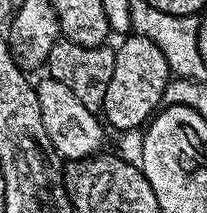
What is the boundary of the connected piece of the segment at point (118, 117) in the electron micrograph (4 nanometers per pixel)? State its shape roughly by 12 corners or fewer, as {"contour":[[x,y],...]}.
{"contour":[[149,37],[115,47],[101,115],[138,132],[173,74]]}

